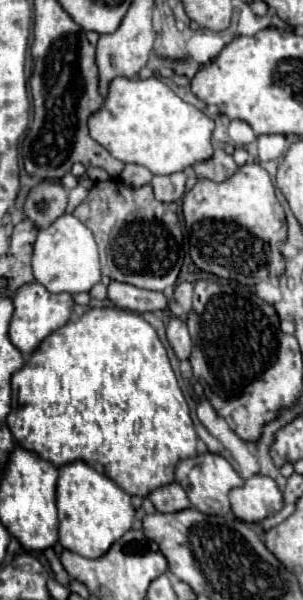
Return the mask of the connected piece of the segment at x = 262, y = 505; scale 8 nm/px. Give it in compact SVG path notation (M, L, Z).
M263 474L245 480L245 484L241 488L235 488L229 494L229 498L231 498L233 514L245 524L261 522L277 514L285 506L283 494L277 488L275 480Z

